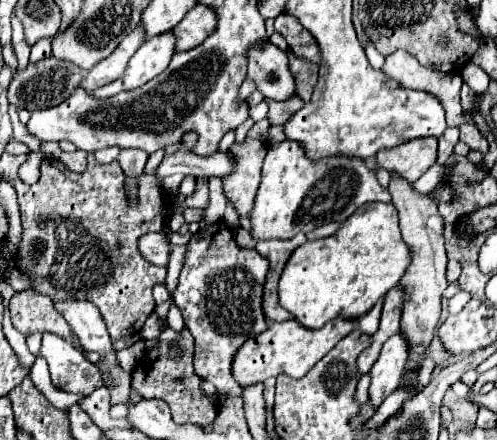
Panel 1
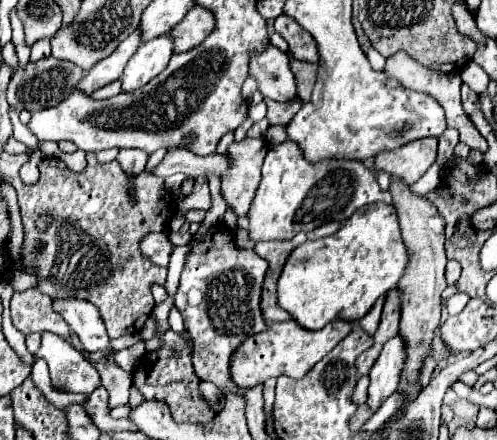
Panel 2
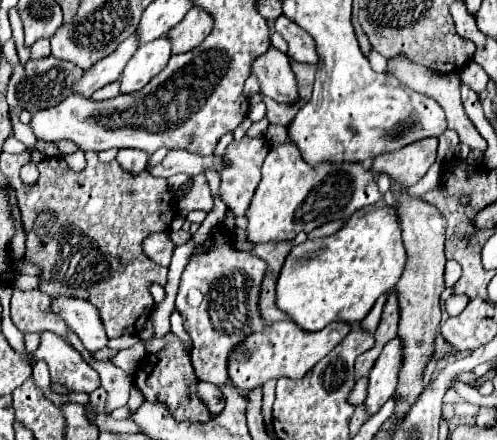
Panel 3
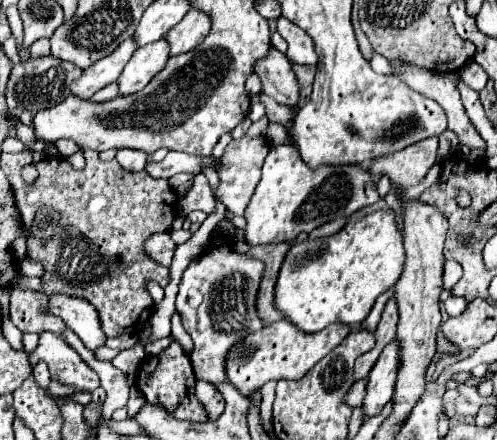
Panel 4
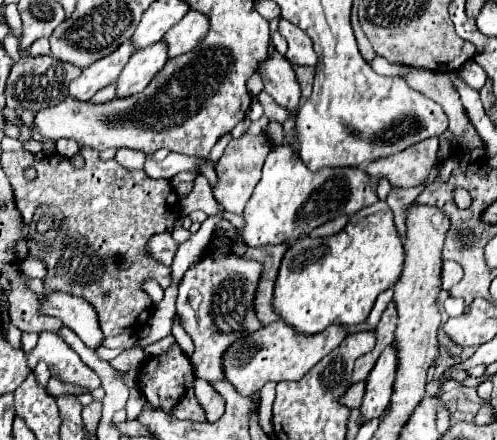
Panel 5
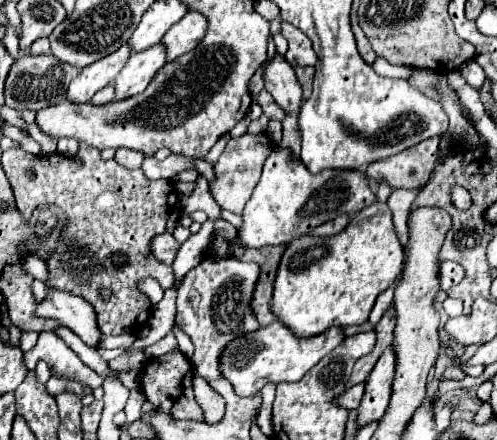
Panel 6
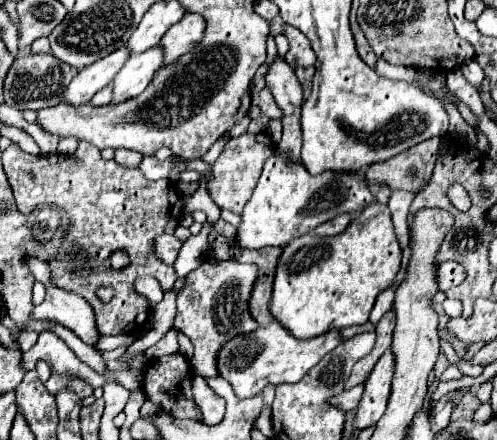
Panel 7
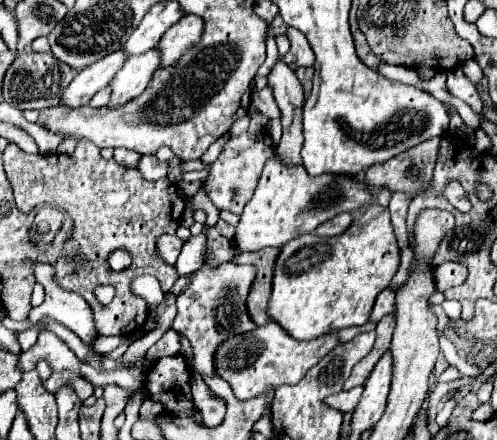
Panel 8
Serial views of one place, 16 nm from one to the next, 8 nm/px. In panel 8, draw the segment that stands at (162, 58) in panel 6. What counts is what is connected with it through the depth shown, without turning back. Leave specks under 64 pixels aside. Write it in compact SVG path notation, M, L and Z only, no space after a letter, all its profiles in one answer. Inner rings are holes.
M152 48L144 54L130 56L122 70L112 80L112 100L108 106L120 106L144 92L152 74L160 68L162 54L160 48Z

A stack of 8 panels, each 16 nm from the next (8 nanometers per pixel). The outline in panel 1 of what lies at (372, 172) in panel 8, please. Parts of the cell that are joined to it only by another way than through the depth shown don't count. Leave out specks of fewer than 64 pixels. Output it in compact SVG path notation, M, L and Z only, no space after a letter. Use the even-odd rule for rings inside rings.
M416 138L408 140L408 144L400 144L400 148L380 150L376 154L376 162L388 172L396 172L404 176L408 182L416 182L436 162L436 156L436 138Z

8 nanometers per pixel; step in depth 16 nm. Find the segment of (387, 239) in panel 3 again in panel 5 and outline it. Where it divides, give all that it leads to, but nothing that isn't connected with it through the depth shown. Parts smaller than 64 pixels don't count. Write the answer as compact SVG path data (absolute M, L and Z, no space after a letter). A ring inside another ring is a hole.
M378 201L350 216L344 230L328 238L304 238L290 244L274 286L274 310L284 322L292 324L302 334L322 332L330 324L362 324L376 298L392 288L404 268L404 246L394 224L394 214L386 202Z

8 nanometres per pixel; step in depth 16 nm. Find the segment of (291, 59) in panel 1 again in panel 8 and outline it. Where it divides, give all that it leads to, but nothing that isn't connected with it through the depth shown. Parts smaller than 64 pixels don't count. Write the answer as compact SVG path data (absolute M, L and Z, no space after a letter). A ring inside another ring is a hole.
M296 68L296 76L298 76L300 84L304 86L304 98L308 98L308 96L310 96L310 90L312 90L314 68Z

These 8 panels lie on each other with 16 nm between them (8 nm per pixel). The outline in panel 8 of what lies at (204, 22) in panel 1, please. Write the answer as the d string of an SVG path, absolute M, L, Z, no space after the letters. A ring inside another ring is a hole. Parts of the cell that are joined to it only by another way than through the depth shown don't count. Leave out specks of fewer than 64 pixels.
M186 14L162 36L158 48L162 50L162 68L174 64L182 54L192 50L204 32L204 20L196 14Z

